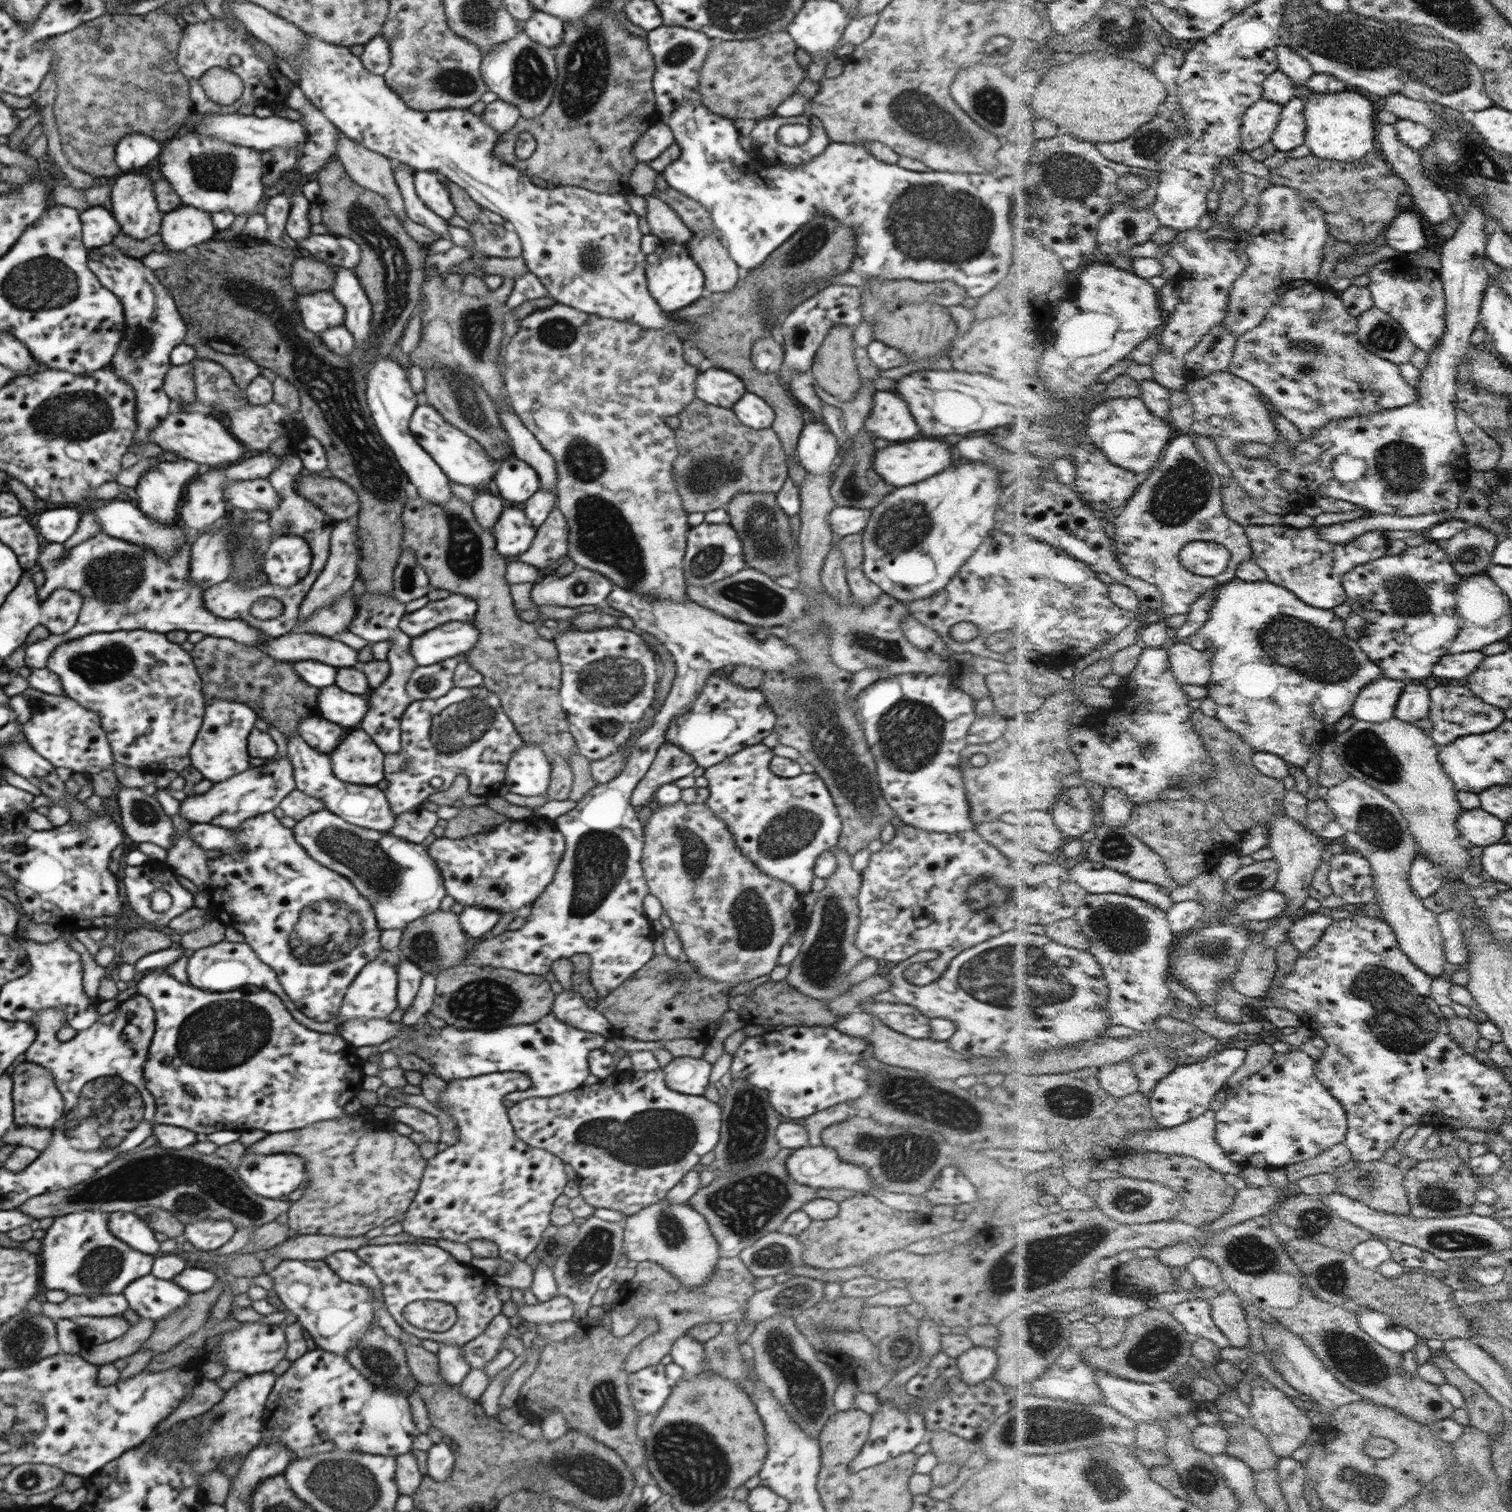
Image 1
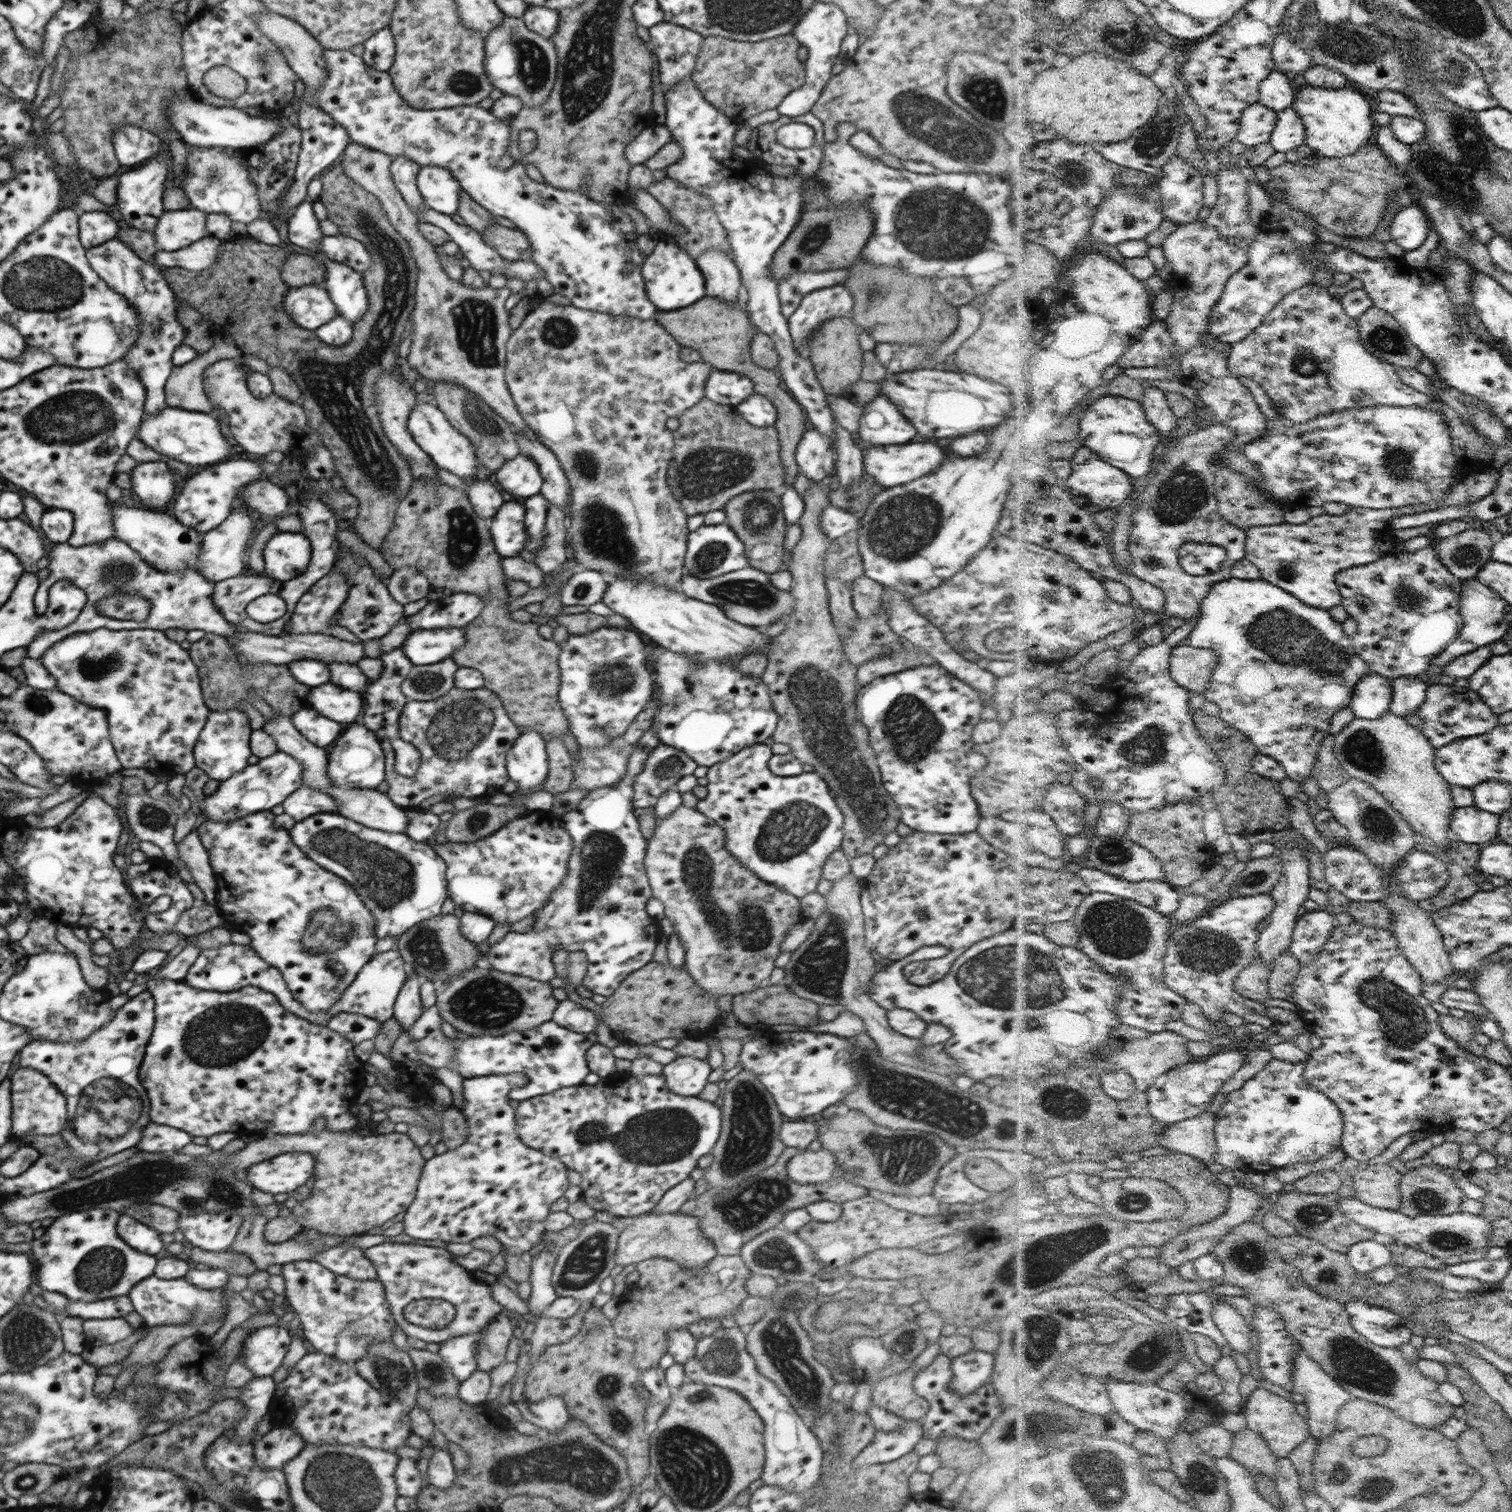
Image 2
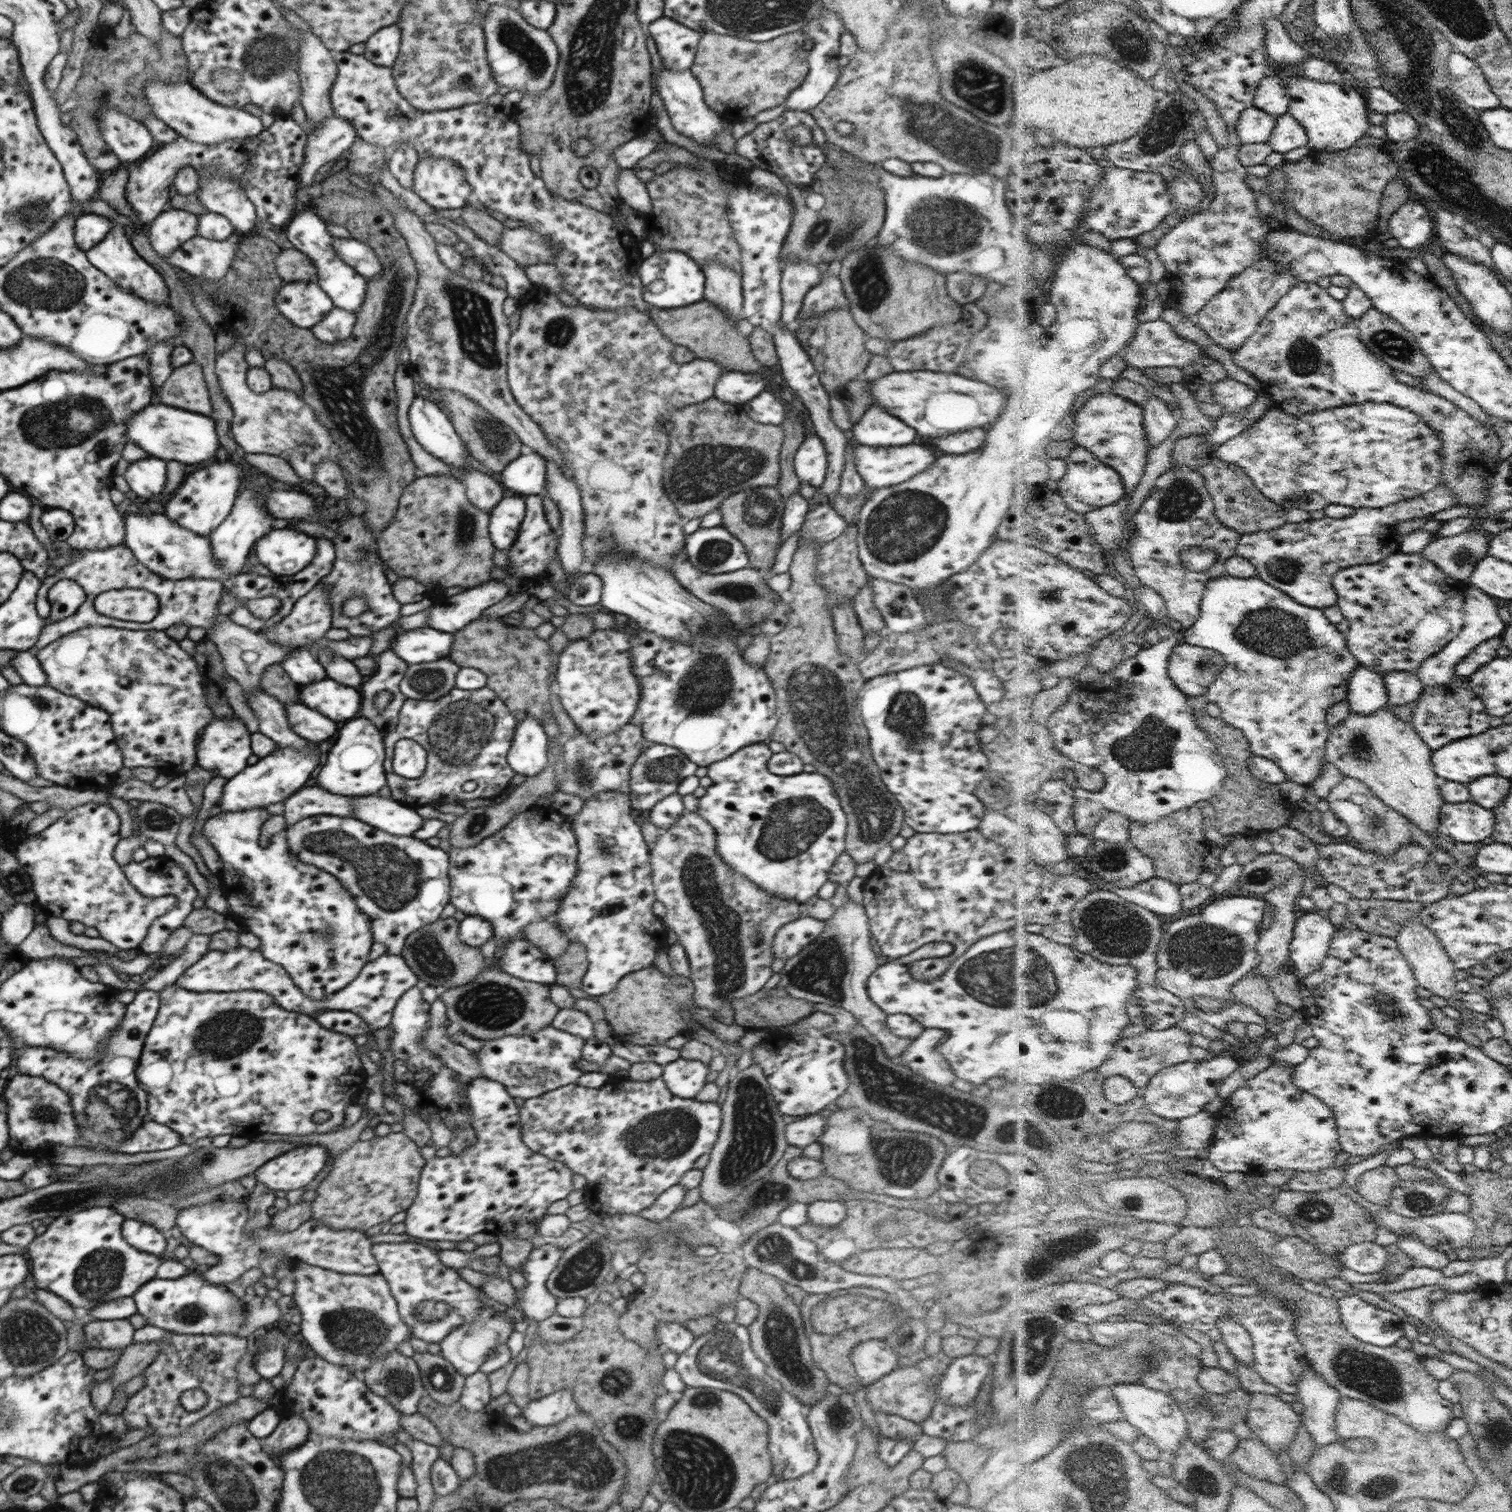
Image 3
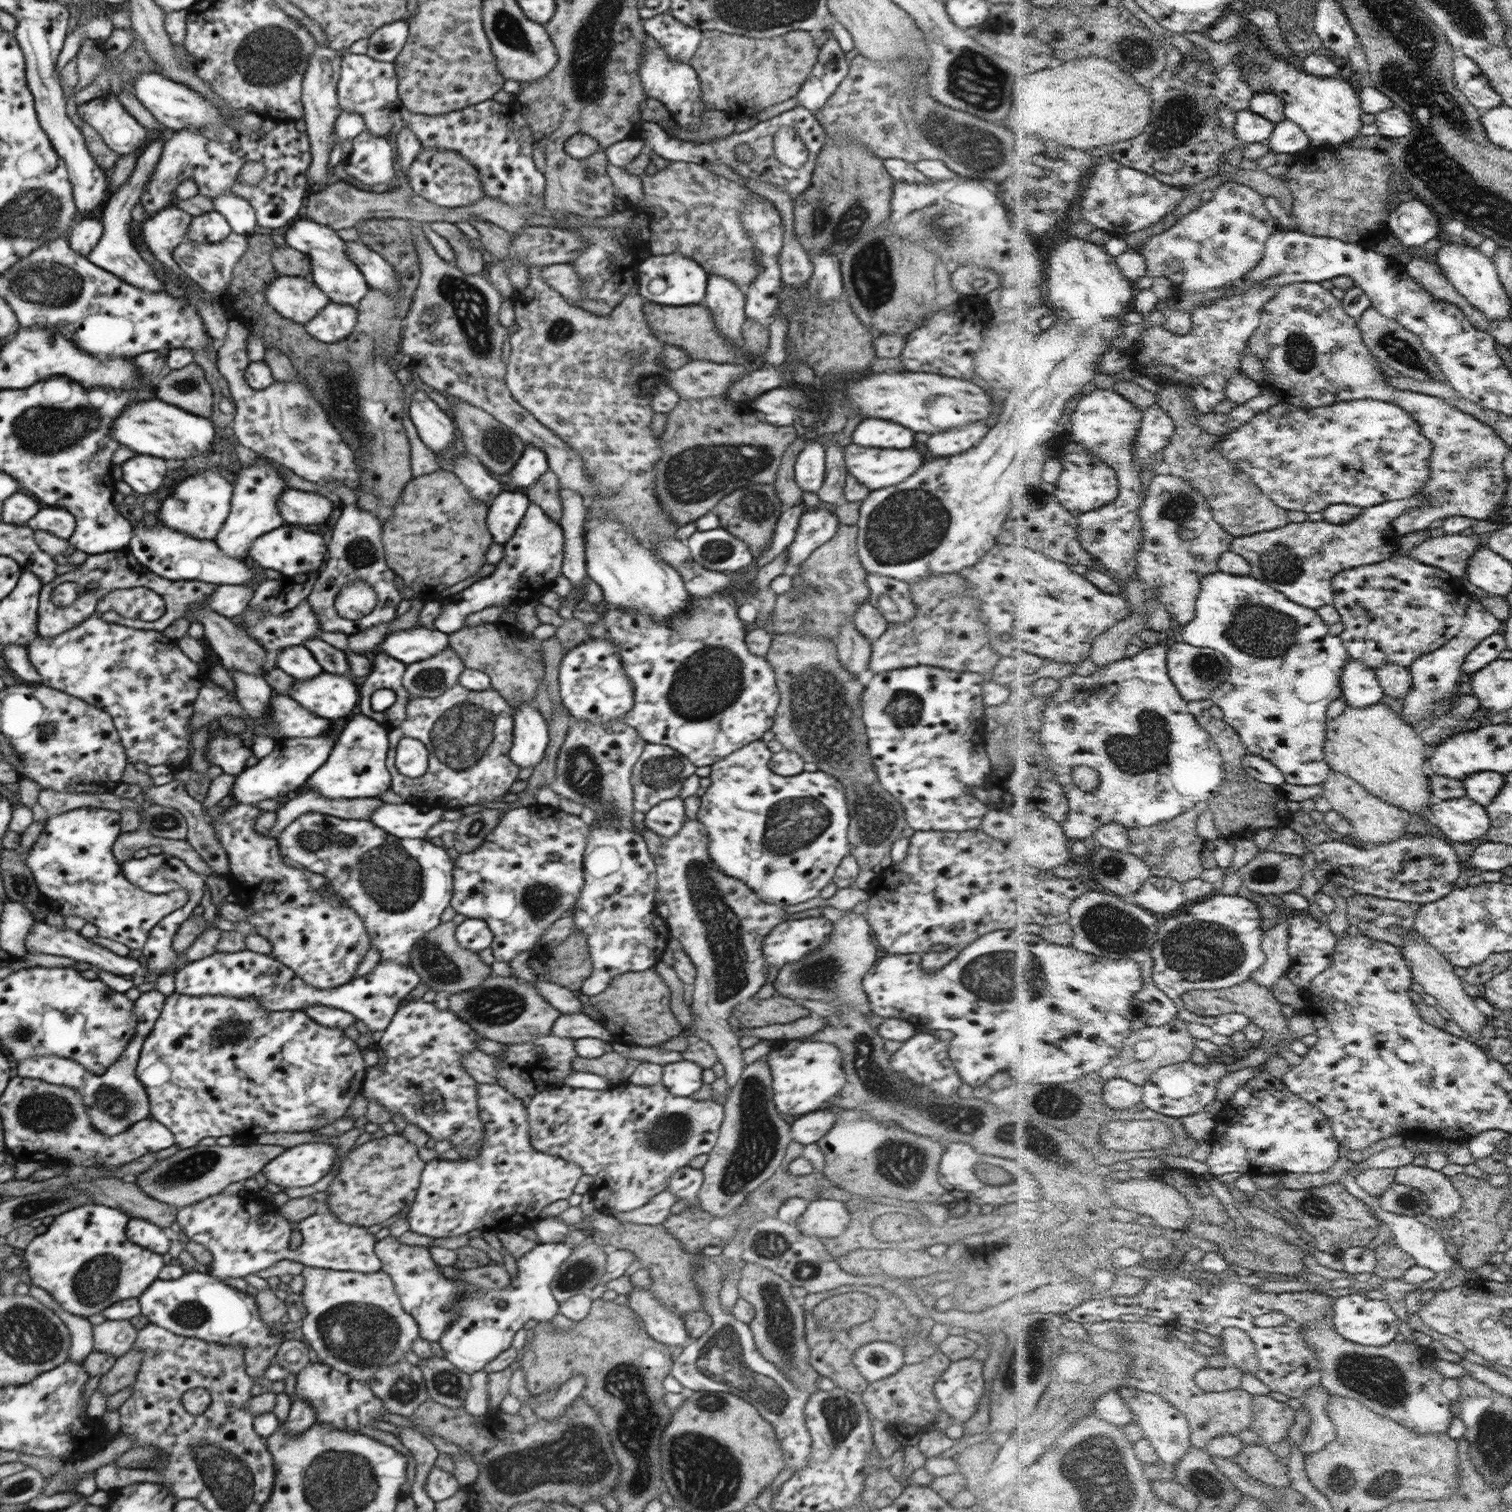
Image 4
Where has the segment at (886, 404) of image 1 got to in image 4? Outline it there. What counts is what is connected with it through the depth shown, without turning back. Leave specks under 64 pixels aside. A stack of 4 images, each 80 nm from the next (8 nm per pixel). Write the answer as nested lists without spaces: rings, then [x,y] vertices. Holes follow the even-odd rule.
[[[865,418],[853,430],[852,443],[873,448],[910,448],[914,444],[914,432],[896,422],[880,418]]]

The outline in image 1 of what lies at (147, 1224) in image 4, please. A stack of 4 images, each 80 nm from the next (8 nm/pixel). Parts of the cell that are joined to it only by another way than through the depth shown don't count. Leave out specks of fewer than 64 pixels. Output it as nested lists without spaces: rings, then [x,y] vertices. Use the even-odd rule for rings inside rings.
[[[116,1211],[109,1213],[109,1231],[133,1250],[154,1255],[160,1250],[155,1231],[134,1213]]]

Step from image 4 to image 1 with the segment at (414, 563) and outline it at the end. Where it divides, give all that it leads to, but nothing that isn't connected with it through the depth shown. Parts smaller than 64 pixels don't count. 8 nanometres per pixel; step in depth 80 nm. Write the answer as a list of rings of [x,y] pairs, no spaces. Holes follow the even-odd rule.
[[[419,496],[407,497],[401,521],[402,553],[407,553],[408,549],[415,552],[412,555],[416,555],[418,564],[429,576],[432,588],[466,595],[477,602],[473,621],[478,627],[478,643],[464,655],[466,662],[484,676],[484,687],[497,694],[504,713],[524,742],[537,744],[549,762],[563,756],[569,763],[576,744],[560,704],[561,665],[558,650],[553,640],[544,640],[539,636],[536,627],[547,619],[572,620],[579,611],[570,606],[544,604],[538,607],[540,617],[536,621],[520,619],[505,579],[508,562],[497,551],[492,532],[481,527],[471,505],[461,500],[460,496],[451,496],[444,506],[432,504]]]

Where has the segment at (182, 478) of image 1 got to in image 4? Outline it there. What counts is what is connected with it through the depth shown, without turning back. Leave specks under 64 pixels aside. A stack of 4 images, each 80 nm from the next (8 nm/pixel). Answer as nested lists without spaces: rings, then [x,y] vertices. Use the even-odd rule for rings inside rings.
[[[136,454],[121,466],[122,480],[138,494],[145,495],[155,492],[163,485],[167,476],[166,461],[148,454]]]

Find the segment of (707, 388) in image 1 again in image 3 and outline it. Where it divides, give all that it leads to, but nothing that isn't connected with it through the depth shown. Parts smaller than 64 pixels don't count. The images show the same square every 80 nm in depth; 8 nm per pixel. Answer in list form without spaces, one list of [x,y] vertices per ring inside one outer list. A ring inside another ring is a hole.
[[[728,371],[718,377],[713,396],[722,402],[742,405],[765,391],[767,378],[761,374]]]

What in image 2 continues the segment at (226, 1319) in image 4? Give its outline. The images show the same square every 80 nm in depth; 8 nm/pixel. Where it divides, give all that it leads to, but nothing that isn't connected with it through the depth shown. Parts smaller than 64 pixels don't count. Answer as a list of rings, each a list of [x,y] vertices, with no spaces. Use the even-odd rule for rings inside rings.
[[[150,1275],[144,1281],[134,1285],[127,1295],[133,1304],[133,1310],[142,1316],[147,1327],[188,1323],[194,1320],[198,1330],[200,1326],[206,1324],[208,1318],[212,1318],[212,1316],[222,1318],[226,1312],[222,1307],[222,1296],[224,1296],[222,1287],[202,1290],[188,1282],[185,1277],[161,1279],[156,1275]]]

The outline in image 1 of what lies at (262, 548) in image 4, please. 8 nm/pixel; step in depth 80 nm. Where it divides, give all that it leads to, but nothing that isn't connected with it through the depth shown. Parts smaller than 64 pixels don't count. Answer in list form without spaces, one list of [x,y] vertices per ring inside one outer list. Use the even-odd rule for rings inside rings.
[[[296,534],[280,535],[263,554],[263,580],[280,586],[294,586],[311,569],[309,542]]]

